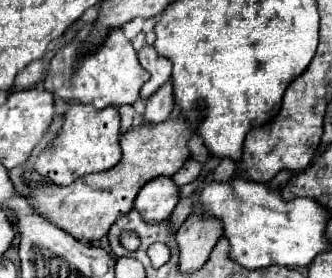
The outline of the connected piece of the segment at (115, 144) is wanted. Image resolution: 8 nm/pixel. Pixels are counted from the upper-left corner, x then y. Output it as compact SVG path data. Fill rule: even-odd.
M71 104L53 140L37 152L35 164L33 164L35 172L39 172L43 178L55 184L71 184L77 178L83 178L85 174L103 172L103 170L113 168L121 160L119 122L121 122L121 116L115 106L95 110L89 106Z

